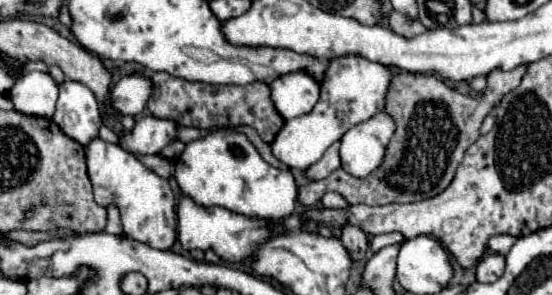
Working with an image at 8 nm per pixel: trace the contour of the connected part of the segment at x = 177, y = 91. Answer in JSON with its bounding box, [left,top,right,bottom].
[151,73,285,143]

